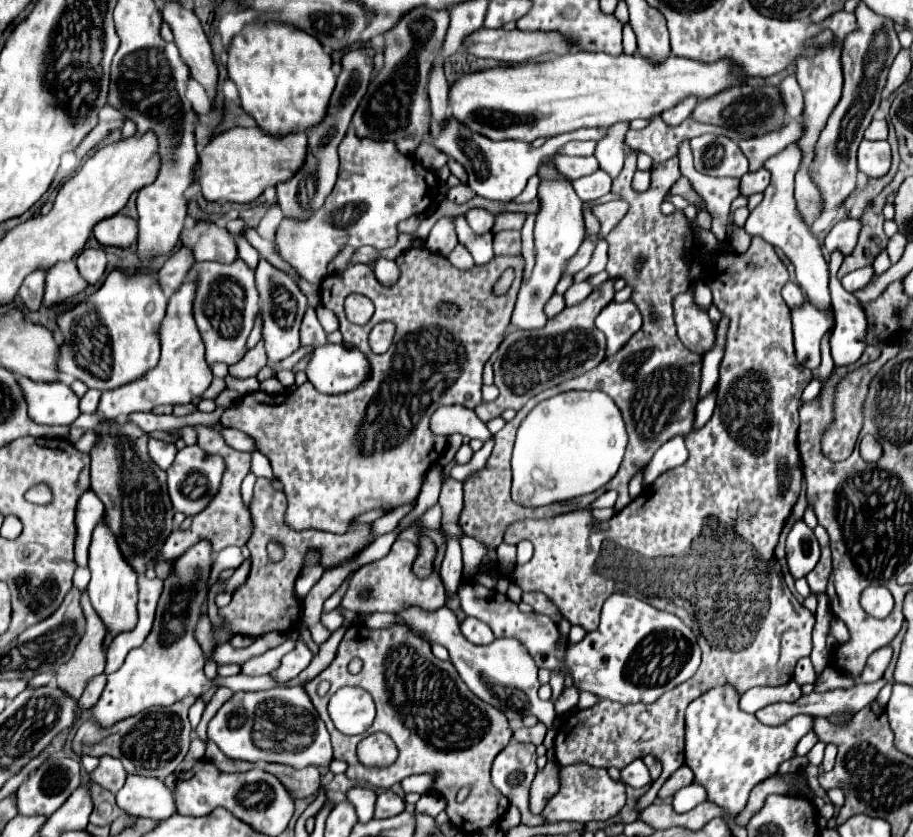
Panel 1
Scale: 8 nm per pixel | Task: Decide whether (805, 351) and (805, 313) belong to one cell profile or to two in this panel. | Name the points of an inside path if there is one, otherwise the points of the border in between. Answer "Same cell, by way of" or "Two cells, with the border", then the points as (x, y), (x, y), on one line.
Same cell, by way of (806, 332)

